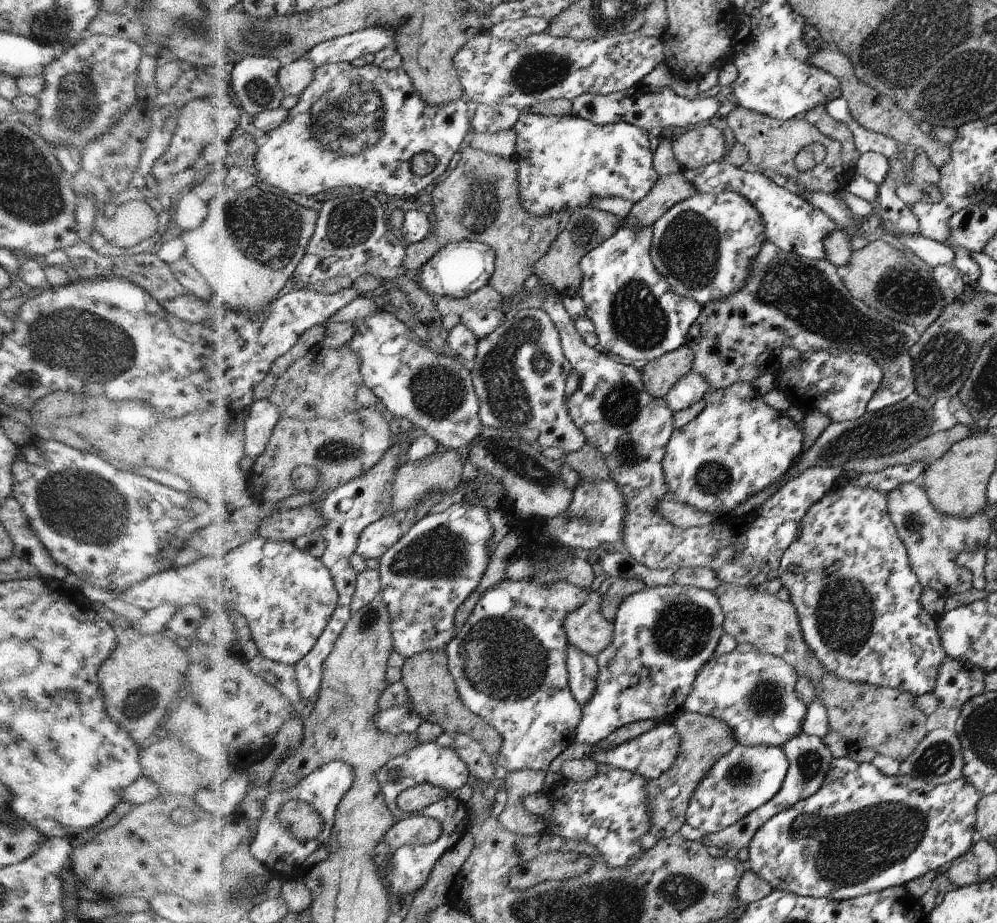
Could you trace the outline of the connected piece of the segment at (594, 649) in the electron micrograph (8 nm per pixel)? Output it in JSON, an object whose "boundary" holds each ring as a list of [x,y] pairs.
{"boundary":[[[592,592],[580,609],[565,622],[569,644],[596,658],[613,641],[614,625],[601,613],[602,596]]]}

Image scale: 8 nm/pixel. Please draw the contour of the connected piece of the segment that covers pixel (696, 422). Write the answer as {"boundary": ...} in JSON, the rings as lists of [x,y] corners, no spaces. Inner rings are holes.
{"boundary":[[[736,383],[732,387],[725,389],[717,389],[710,387],[703,398],[705,400],[704,410],[694,420],[688,422],[683,427],[674,429],[672,437],[669,438],[669,444],[666,448],[664,456],[664,473],[666,482],[668,484],[669,492],[668,499],[674,502],[681,502],[688,506],[694,507],[697,511],[702,513],[708,513],[709,515],[719,514],[730,515],[737,506],[744,504],[750,497],[764,489],[772,487],[775,483],[778,483],[786,472],[792,468],[793,463],[801,456],[803,452],[803,432],[797,427],[785,413],[768,406],[762,396],[756,392],[756,389],[748,383]]]}

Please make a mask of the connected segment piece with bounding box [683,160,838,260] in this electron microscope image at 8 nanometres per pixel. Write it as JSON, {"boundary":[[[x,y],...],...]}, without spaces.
{"boundary":[[[727,160],[718,161],[697,169],[683,170],[684,177],[696,187],[698,193],[720,194],[732,191],[749,199],[761,217],[765,219],[765,237],[768,243],[774,243],[789,253],[802,255],[809,259],[826,259],[824,238],[838,228],[833,221],[818,207],[812,206],[807,200],[778,186],[762,172],[747,167],[736,167]]]}

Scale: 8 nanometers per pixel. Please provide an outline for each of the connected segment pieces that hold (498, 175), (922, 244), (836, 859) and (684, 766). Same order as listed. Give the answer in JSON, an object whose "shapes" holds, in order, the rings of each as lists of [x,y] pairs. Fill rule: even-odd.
{"shapes":[[[[468,145],[461,151],[461,160],[457,167],[450,173],[447,178],[437,183],[432,192],[432,208],[430,211],[434,216],[435,230],[430,233],[430,236],[415,245],[408,245],[408,254],[406,266],[407,269],[417,269],[419,272],[423,266],[430,262],[441,252],[445,246],[450,243],[460,241],[478,241],[486,243],[489,247],[493,247],[496,252],[496,269],[489,284],[492,285],[500,294],[503,294],[505,302],[503,308],[500,309],[506,313],[509,309],[509,296],[513,295],[524,282],[534,276],[534,265],[549,252],[549,246],[556,236],[556,232],[560,234],[568,224],[569,212],[560,211],[553,212],[545,217],[539,217],[530,214],[525,207],[520,197],[520,164],[514,158],[504,158],[503,156],[493,155],[492,153],[484,152],[484,150],[475,149]],[[550,230],[554,230],[552,238],[550,238]]],[[[895,230],[892,235],[896,236],[906,249],[910,248],[912,252],[928,263],[931,268],[952,263],[954,260],[954,251],[948,245],[924,238],[921,234],[902,235]]],[[[848,757],[833,759],[829,766],[827,777],[818,792],[810,795],[804,800],[796,802],[794,806],[775,814],[770,820],[767,820],[753,836],[753,840],[748,843],[743,856],[749,858],[751,870],[760,878],[771,884],[773,889],[780,889],[789,893],[802,896],[824,897],[834,900],[851,899],[868,893],[877,893],[888,887],[904,887],[906,882],[922,878],[924,874],[940,868],[942,864],[960,858],[972,848],[972,834],[976,829],[977,805],[981,800],[981,795],[975,786],[966,782],[964,777],[951,783],[943,785],[933,785],[919,778],[912,778],[908,775],[888,776],[880,772],[872,763],[857,763]]],[[[702,713],[680,714],[672,724],[681,735],[681,746],[678,758],[673,765],[656,780],[648,780],[649,810],[652,814],[650,834],[659,839],[668,838],[679,832],[685,823],[685,812],[689,805],[693,790],[712,765],[737,743],[733,730],[719,718]]]]}

